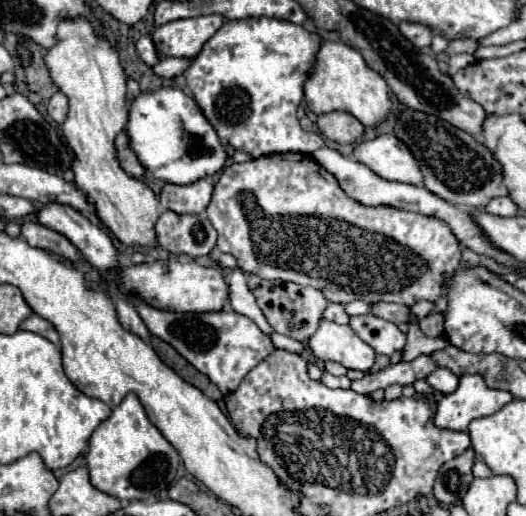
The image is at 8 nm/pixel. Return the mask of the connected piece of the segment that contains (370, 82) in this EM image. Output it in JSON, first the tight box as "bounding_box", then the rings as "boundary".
{"bounding_box":[304,41,392,127],"boundary":[[[324,41],[318,51],[316,65],[304,85],[304,99],[314,115],[344,111],[356,117],[364,127],[380,125],[392,111],[390,89],[384,77],[378,71],[370,69],[356,49],[332,41]]]}

